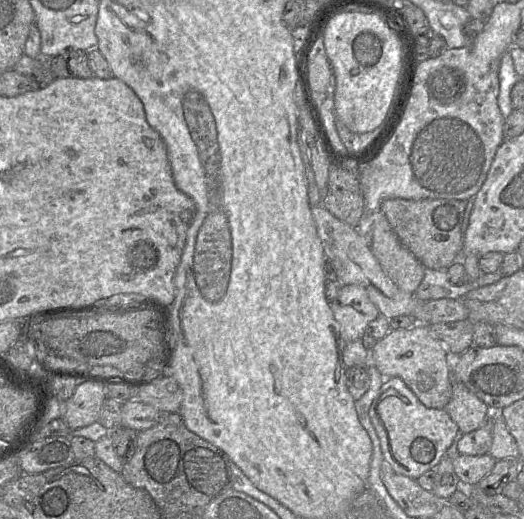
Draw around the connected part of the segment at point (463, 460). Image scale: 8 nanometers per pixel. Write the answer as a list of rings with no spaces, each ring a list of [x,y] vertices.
[[[489,453],[483,455],[457,454],[453,458],[453,466],[462,484],[473,486],[493,469],[496,461]]]

